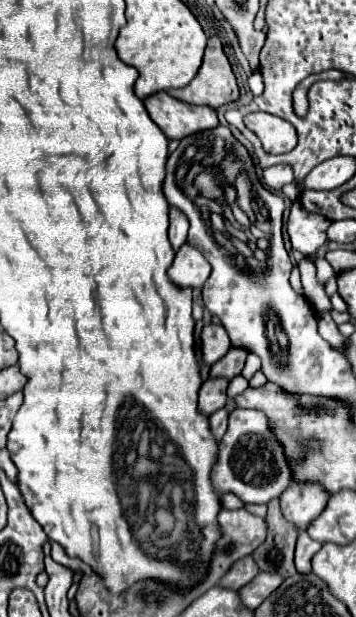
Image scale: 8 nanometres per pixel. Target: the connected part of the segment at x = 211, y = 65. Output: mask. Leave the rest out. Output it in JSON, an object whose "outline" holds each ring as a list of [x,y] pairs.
{"outline":[[[217,36],[209,38],[203,64],[191,84],[181,90],[169,90],[169,94],[181,102],[211,108],[223,106],[239,98],[235,74]]]}

